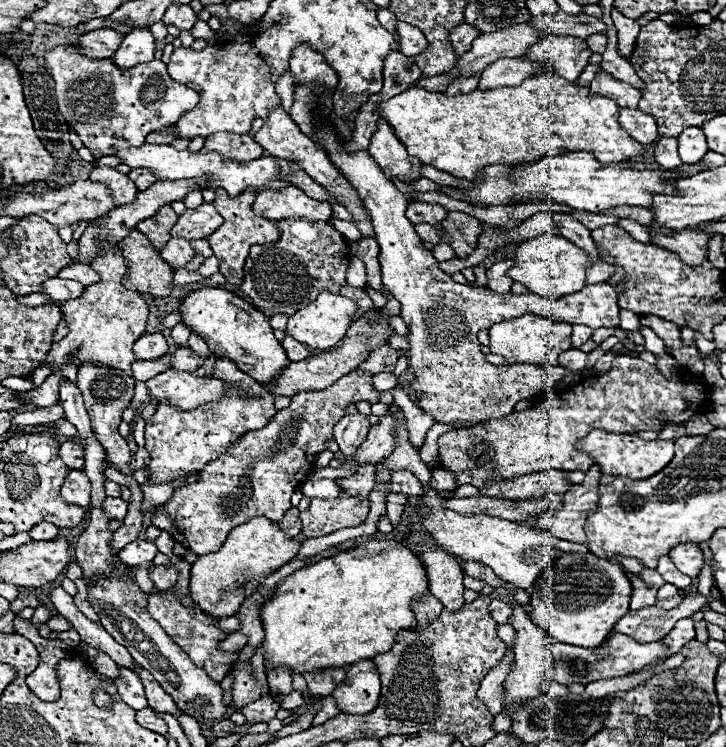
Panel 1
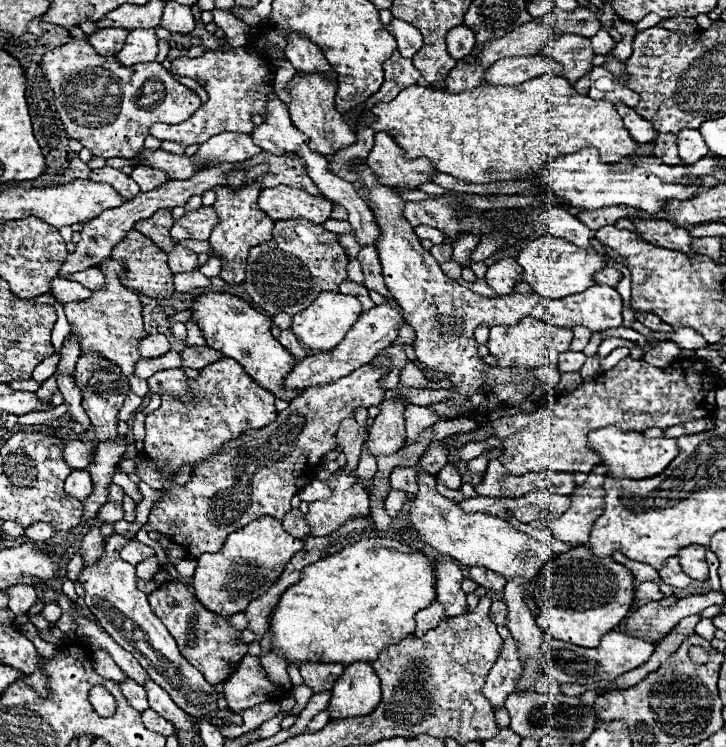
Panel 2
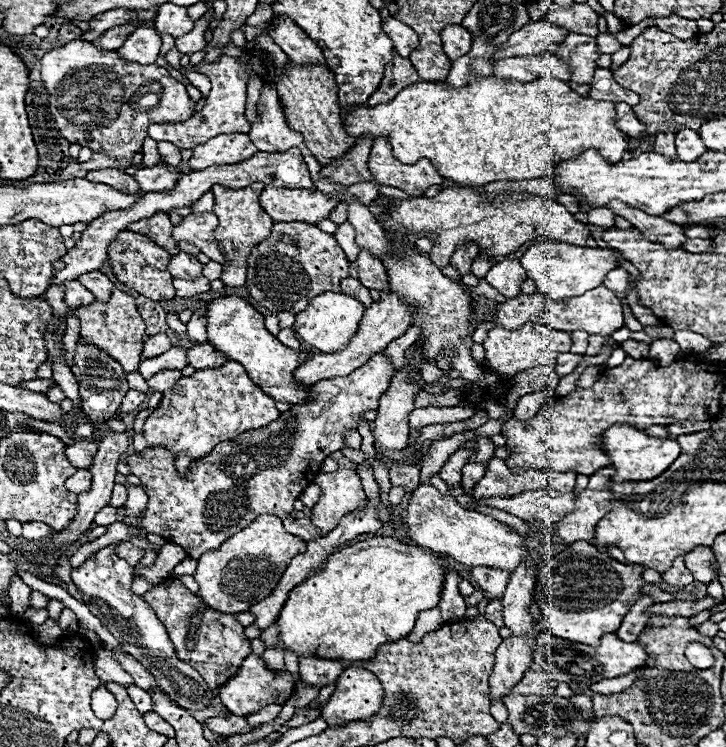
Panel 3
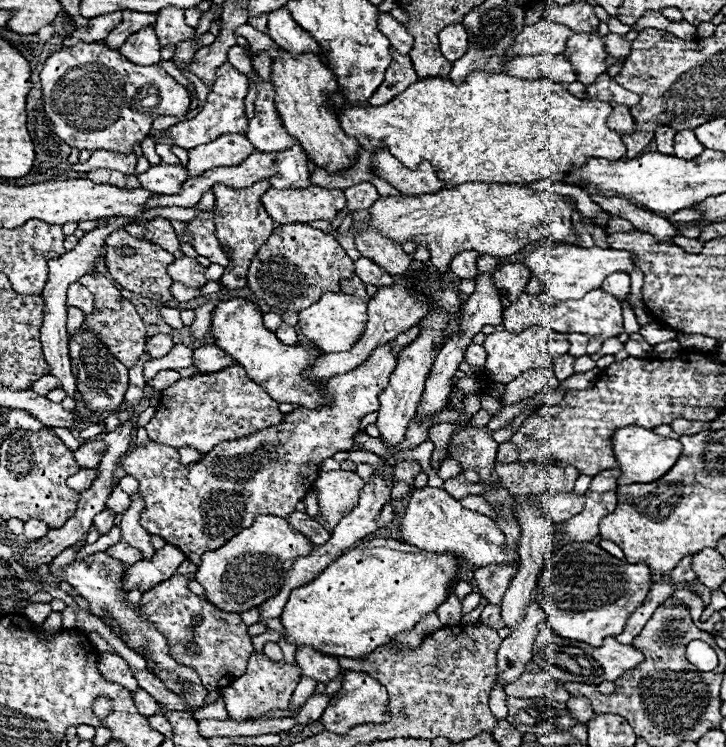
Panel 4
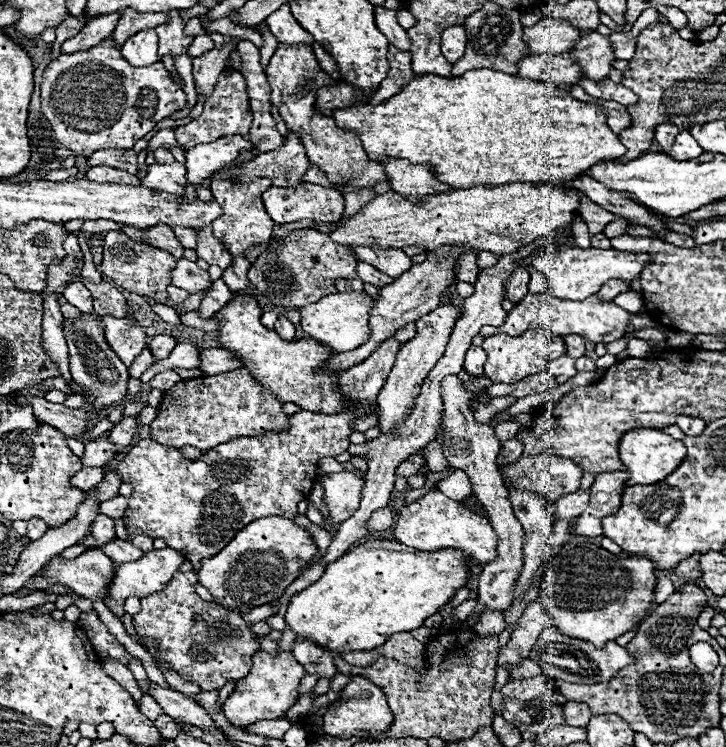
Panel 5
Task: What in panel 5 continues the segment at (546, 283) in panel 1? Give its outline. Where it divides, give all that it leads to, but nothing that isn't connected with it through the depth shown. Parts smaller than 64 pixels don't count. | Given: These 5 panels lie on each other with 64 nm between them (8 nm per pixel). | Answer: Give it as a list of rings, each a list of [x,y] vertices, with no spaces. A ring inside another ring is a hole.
[[[558,248],[552,252],[542,254],[540,258],[534,258],[532,266],[538,268],[542,274],[550,278],[552,294],[564,300],[584,300],[600,290],[602,284],[608,280],[624,280],[626,284],[632,284],[632,280],[652,262],[650,254],[630,254],[620,250],[600,250],[600,248]]]

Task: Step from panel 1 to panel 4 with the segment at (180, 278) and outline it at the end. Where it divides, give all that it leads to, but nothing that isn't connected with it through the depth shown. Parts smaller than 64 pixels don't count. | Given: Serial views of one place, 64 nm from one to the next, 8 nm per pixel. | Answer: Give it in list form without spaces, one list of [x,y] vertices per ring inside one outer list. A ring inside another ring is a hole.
[[[176,282],[170,286],[170,292],[172,292],[174,300],[178,300],[178,302],[186,302],[186,300],[192,300],[192,298],[198,296],[198,290],[190,290],[186,286],[178,286]]]

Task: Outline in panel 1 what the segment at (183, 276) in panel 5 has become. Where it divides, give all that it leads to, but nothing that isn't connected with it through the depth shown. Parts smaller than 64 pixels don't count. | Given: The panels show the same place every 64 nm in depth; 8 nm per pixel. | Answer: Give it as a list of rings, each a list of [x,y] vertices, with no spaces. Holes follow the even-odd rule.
[[[172,238],[162,250],[160,250],[162,258],[174,268],[186,268],[188,262],[192,262],[192,258],[196,256],[196,252],[192,250],[190,242],[188,240],[182,240],[182,238]]]

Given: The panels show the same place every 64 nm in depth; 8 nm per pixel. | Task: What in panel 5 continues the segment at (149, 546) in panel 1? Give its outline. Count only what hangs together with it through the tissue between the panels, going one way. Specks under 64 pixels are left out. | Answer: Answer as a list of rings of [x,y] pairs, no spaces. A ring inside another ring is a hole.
[[[112,540],[112,542],[102,546],[102,552],[106,556],[110,556],[110,560],[116,564],[124,564],[124,562],[132,562],[132,560],[142,558],[142,550],[132,546],[126,540]]]

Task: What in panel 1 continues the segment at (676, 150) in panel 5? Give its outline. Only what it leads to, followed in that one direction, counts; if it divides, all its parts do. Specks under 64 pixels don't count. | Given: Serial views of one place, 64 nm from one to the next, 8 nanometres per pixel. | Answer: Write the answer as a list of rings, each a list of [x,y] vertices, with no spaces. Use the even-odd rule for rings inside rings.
[[[692,126],[692,128],[686,128],[680,136],[678,136],[678,152],[680,152],[680,158],[684,164],[696,164],[704,158],[704,154],[708,152],[708,146],[706,146],[706,138],[702,134],[700,128]]]

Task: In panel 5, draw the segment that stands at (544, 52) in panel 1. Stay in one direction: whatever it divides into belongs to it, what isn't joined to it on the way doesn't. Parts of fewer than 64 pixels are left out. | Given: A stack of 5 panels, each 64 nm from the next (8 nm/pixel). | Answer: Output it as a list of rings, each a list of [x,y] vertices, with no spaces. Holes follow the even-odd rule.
[[[598,32],[582,36],[576,42],[572,54],[584,68],[584,78],[594,78],[594,80],[608,78],[612,70],[612,62],[616,60],[610,38]]]

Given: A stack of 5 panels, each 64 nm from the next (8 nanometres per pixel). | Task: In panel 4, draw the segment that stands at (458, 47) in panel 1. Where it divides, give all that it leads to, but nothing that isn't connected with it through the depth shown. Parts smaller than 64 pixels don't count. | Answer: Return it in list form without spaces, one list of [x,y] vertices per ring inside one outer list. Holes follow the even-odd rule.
[[[462,24],[446,26],[440,32],[440,50],[450,62],[458,60],[466,52],[466,48],[468,48],[468,34]]]

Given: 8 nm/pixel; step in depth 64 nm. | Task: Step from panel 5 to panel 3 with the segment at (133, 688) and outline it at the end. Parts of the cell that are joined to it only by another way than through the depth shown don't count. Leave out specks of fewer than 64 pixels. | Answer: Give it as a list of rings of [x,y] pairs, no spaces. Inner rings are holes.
[[[106,648],[96,650],[94,664],[96,664],[96,674],[102,682],[116,682],[122,686],[134,684],[134,678],[130,678],[130,674],[126,674],[126,670],[120,666],[120,662],[116,660],[116,656],[110,650],[106,650]]]

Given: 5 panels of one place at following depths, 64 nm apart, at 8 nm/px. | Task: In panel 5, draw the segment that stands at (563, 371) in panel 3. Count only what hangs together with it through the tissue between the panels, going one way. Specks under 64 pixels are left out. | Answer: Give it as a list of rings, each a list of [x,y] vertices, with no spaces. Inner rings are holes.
[[[566,356],[556,358],[554,362],[550,362],[550,372],[554,374],[554,378],[556,378],[558,384],[568,382],[576,374],[574,364],[576,364],[576,360],[574,358],[566,358]]]

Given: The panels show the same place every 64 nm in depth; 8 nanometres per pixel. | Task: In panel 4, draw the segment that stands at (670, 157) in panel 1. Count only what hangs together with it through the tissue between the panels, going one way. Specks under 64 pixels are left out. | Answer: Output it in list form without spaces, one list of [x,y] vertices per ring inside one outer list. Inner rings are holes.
[[[658,126],[656,128],[656,136],[654,136],[654,140],[656,140],[656,146],[658,146],[658,150],[662,150],[662,154],[672,154],[674,150],[672,150],[672,142],[674,142],[674,134],[676,134],[676,130],[674,128],[670,128],[670,126]]]

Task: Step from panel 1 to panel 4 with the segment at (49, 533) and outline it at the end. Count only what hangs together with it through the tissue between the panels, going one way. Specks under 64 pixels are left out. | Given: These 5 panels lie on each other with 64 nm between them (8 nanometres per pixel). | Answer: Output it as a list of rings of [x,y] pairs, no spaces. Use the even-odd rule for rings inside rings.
[[[30,520],[30,522],[24,524],[24,536],[26,536],[28,540],[38,540],[38,538],[42,538],[48,530],[50,530],[50,528],[48,528],[44,522],[38,522],[38,520]]]

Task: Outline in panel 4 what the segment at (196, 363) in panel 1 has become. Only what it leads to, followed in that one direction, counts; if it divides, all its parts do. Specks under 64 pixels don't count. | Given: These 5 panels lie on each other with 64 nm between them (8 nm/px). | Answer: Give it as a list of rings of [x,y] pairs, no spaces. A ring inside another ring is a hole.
[[[206,344],[194,350],[194,366],[200,372],[220,372],[228,366],[234,366],[236,360],[230,358],[226,352],[222,352],[214,344]]]

